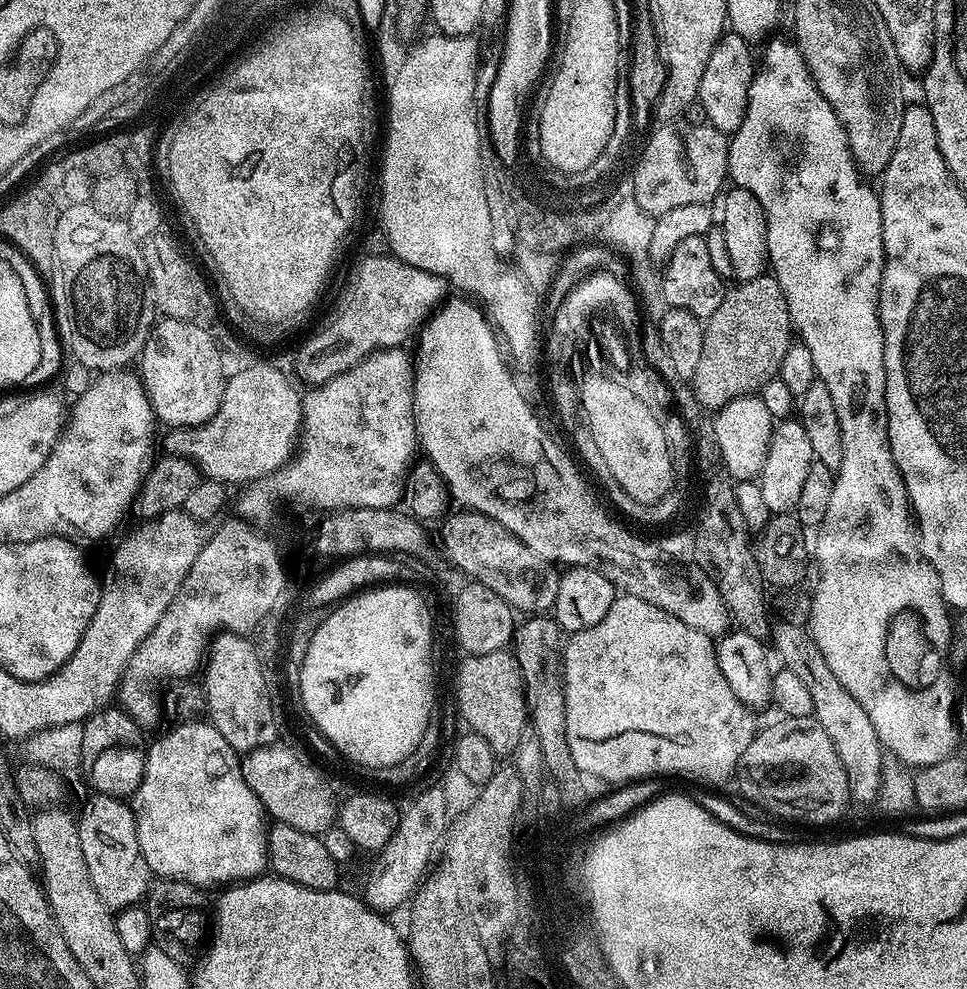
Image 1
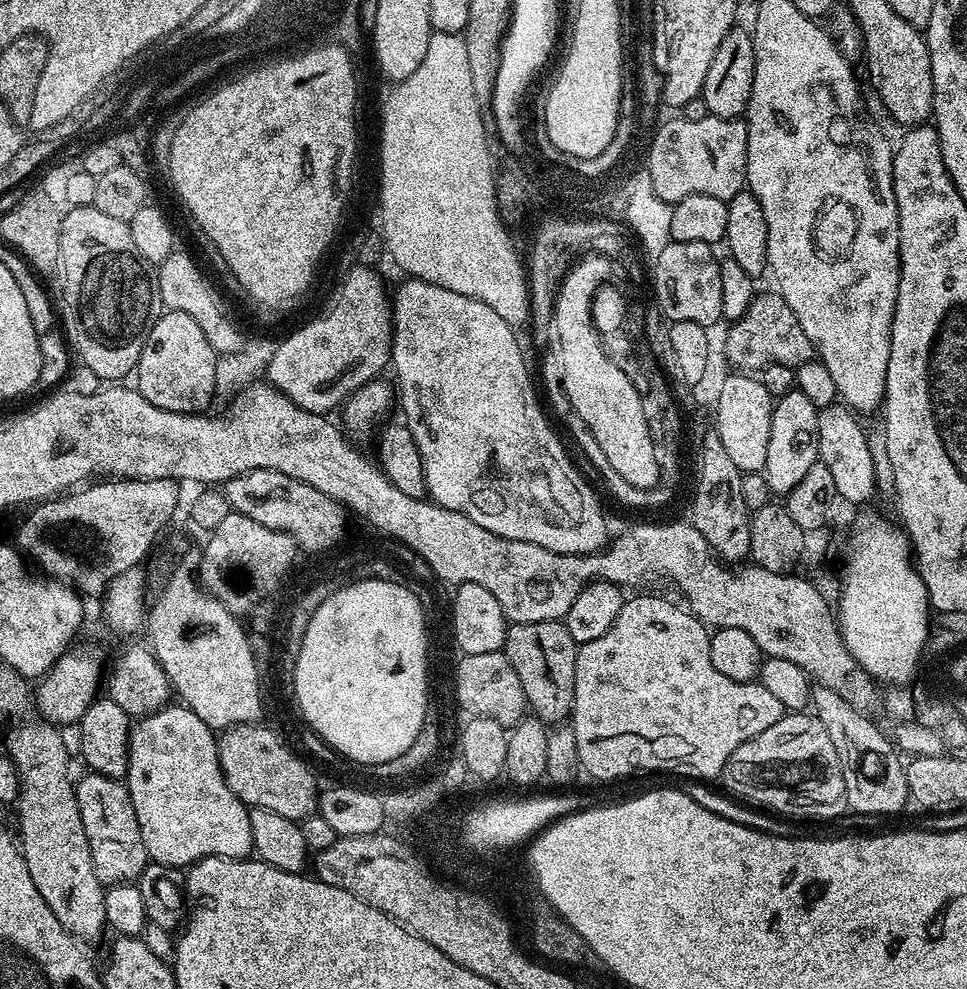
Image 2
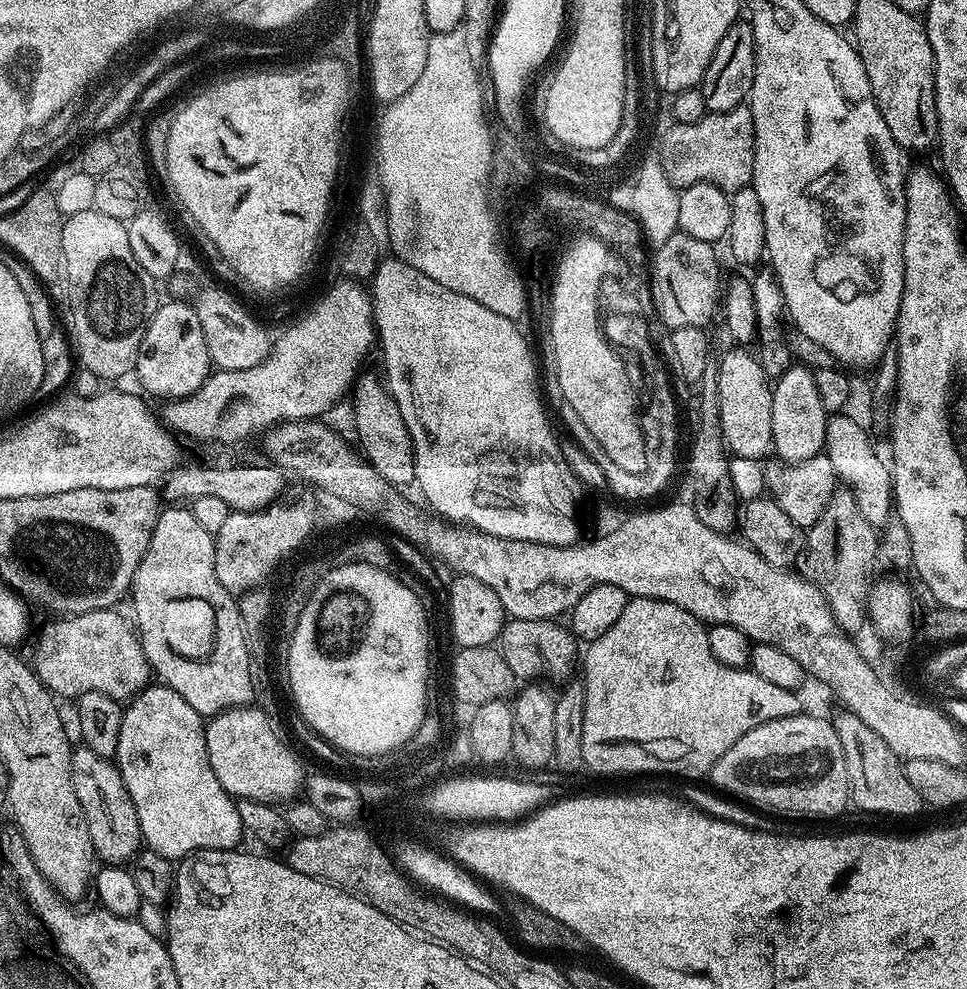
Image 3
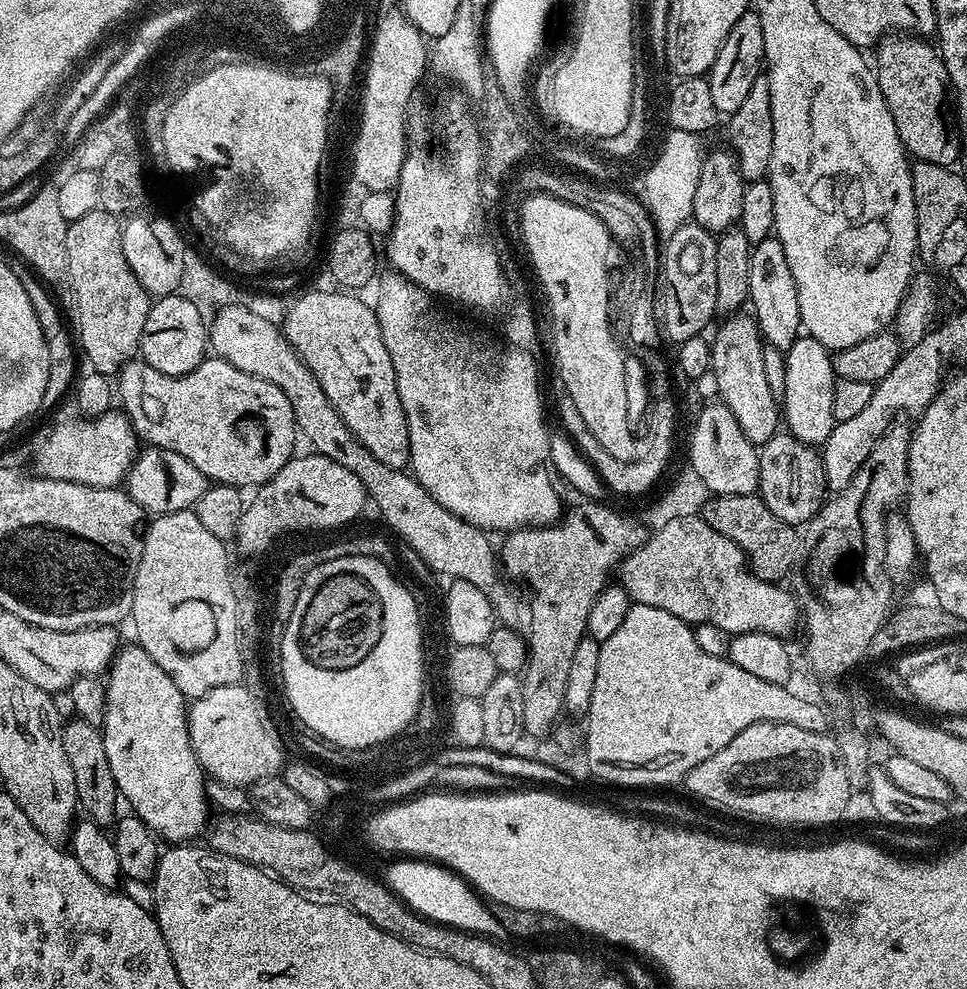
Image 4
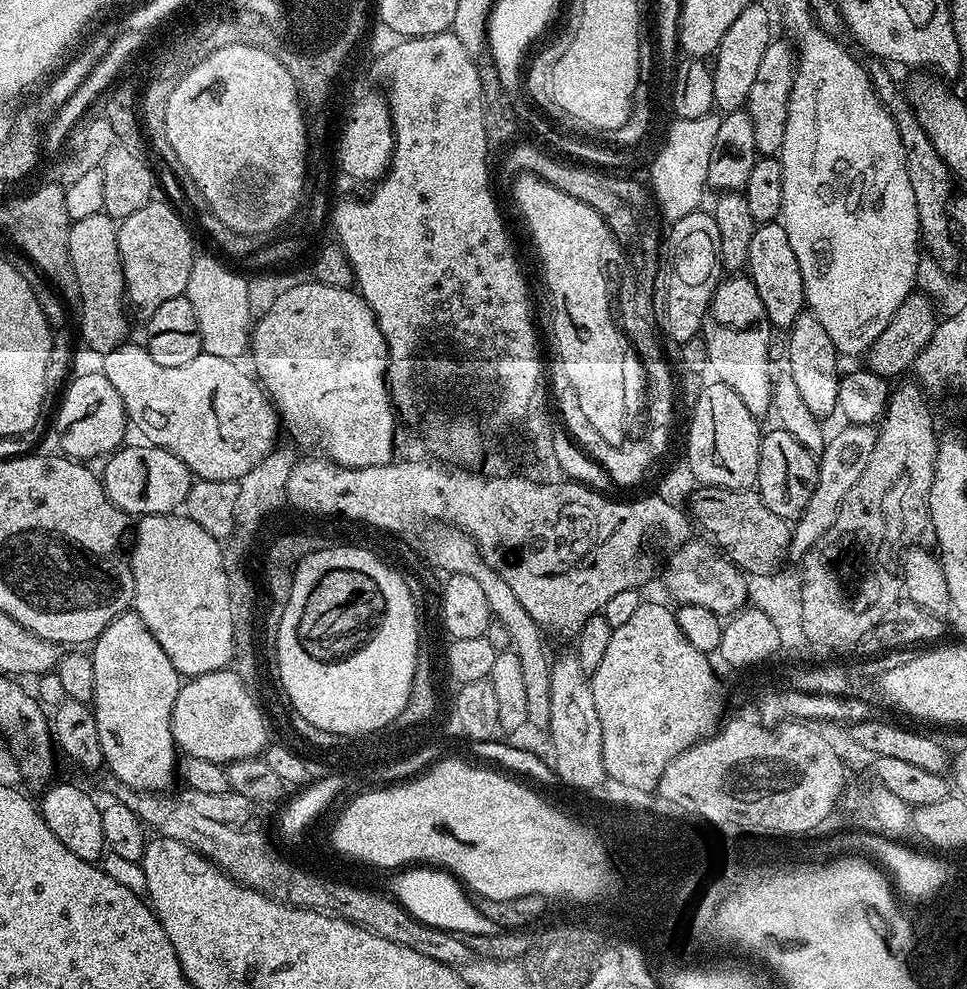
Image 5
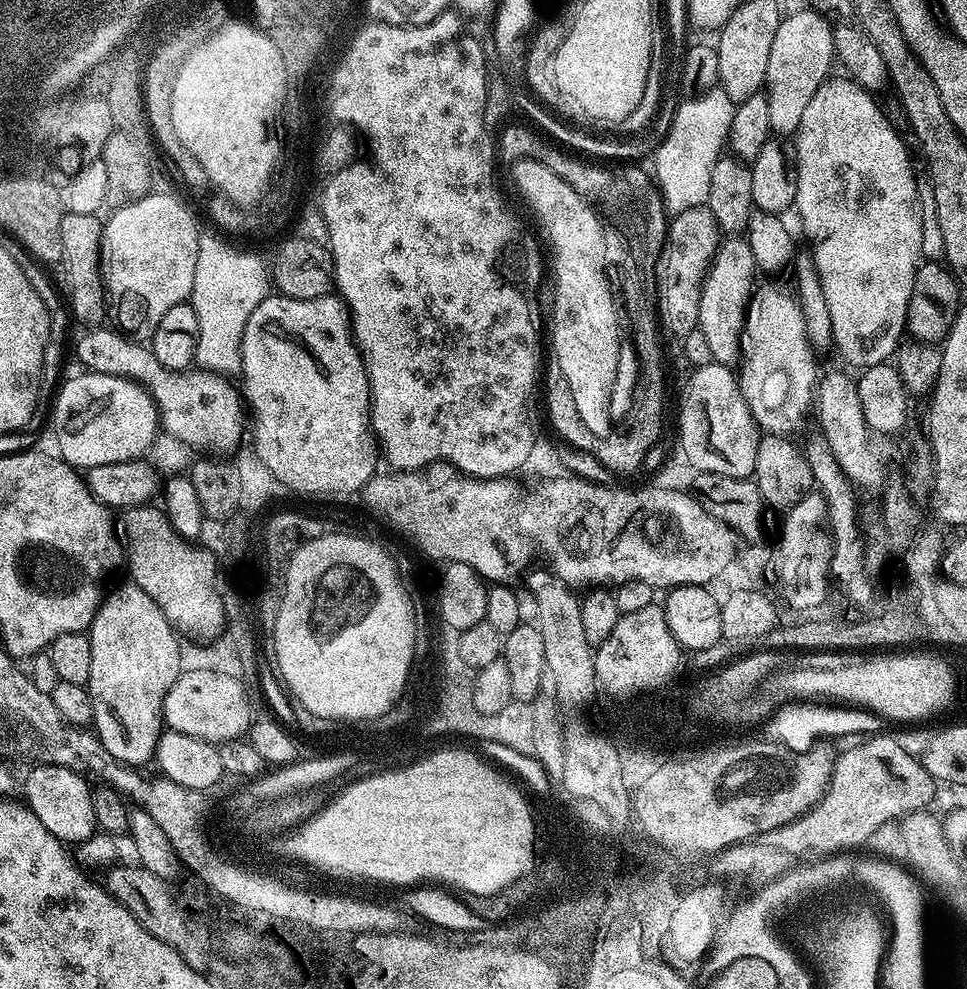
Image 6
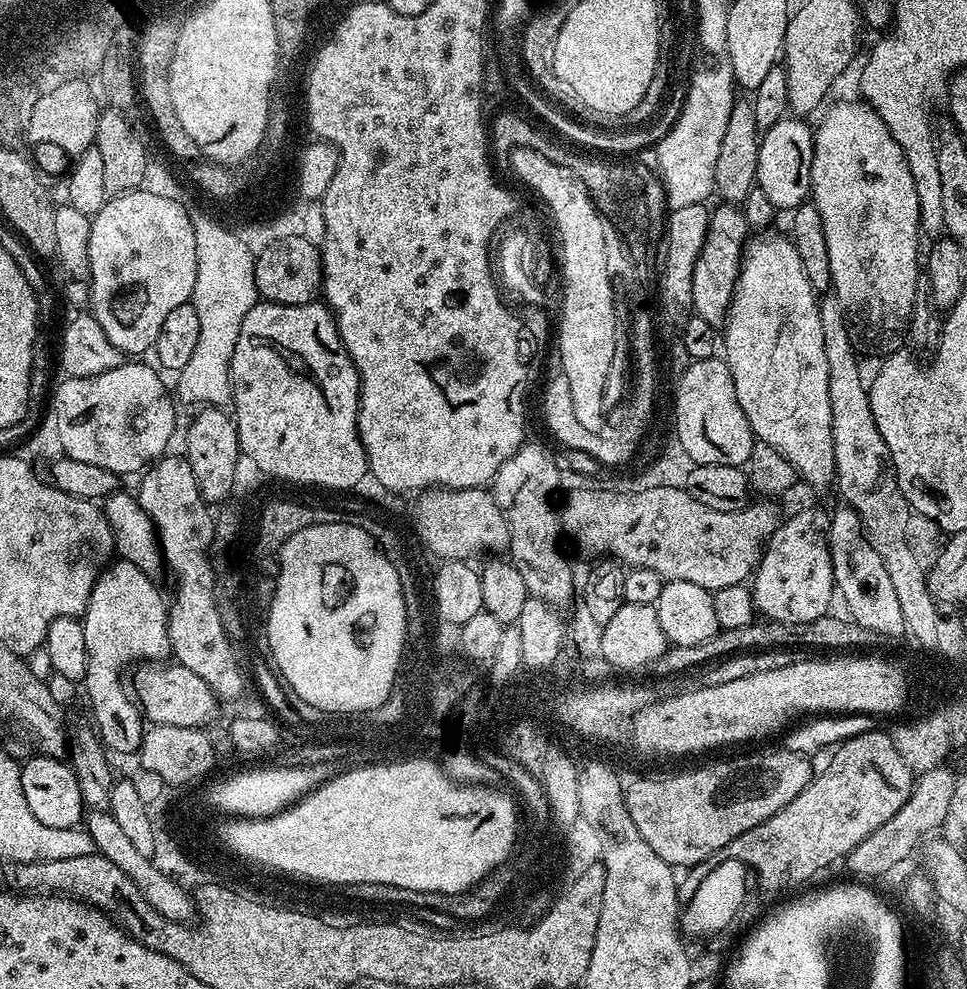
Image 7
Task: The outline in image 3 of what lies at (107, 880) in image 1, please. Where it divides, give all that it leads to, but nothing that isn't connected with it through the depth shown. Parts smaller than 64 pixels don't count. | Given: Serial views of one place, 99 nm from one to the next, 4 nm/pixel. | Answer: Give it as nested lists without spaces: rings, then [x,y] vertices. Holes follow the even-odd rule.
[[[76,746],[72,750],[72,777],[74,794],[78,794],[78,802],[82,802],[82,810],[86,814],[86,826],[90,826],[93,853],[99,859],[101,856],[105,865],[127,865],[141,849],[142,837],[136,807],[126,790],[126,782],[122,782],[119,768],[109,757],[96,754],[90,748]]]

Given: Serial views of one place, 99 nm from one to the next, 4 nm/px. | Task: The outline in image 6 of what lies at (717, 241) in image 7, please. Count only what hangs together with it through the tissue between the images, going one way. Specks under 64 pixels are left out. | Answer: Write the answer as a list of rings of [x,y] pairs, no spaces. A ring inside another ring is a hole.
[[[728,238],[721,243],[712,259],[708,277],[702,286],[702,298],[698,306],[699,328],[706,334],[710,354],[717,364],[735,365],[741,359],[740,339],[744,333],[744,319],[748,314],[748,304],[752,301],[754,283],[752,275],[758,269],[754,262],[754,250],[750,250],[747,239]]]

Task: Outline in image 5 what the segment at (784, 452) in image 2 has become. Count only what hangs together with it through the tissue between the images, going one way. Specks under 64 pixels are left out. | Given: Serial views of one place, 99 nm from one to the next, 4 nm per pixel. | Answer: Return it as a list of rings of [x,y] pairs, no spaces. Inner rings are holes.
[[[805,310],[792,323],[787,336],[788,364],[786,364],[786,371],[793,376],[794,385],[798,386],[799,397],[802,398],[807,409],[819,418],[824,418],[827,412],[835,413],[842,368],[836,365],[838,353],[834,342],[830,342],[830,334],[826,334],[822,322],[818,322],[816,316]]]

